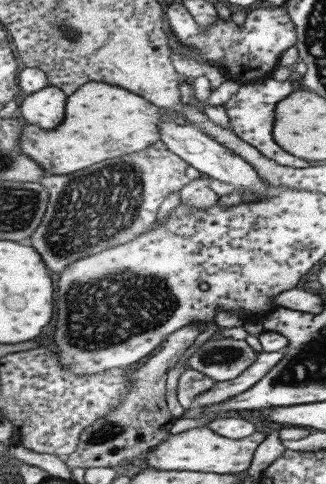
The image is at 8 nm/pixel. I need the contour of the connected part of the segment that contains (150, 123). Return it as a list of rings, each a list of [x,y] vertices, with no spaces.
[[[88,82],[80,93],[68,97],[68,119],[56,131],[44,131],[31,123],[23,124],[21,148],[52,175],[66,175],[100,161],[130,155],[155,145],[162,138],[163,108],[128,88],[104,82]]]

